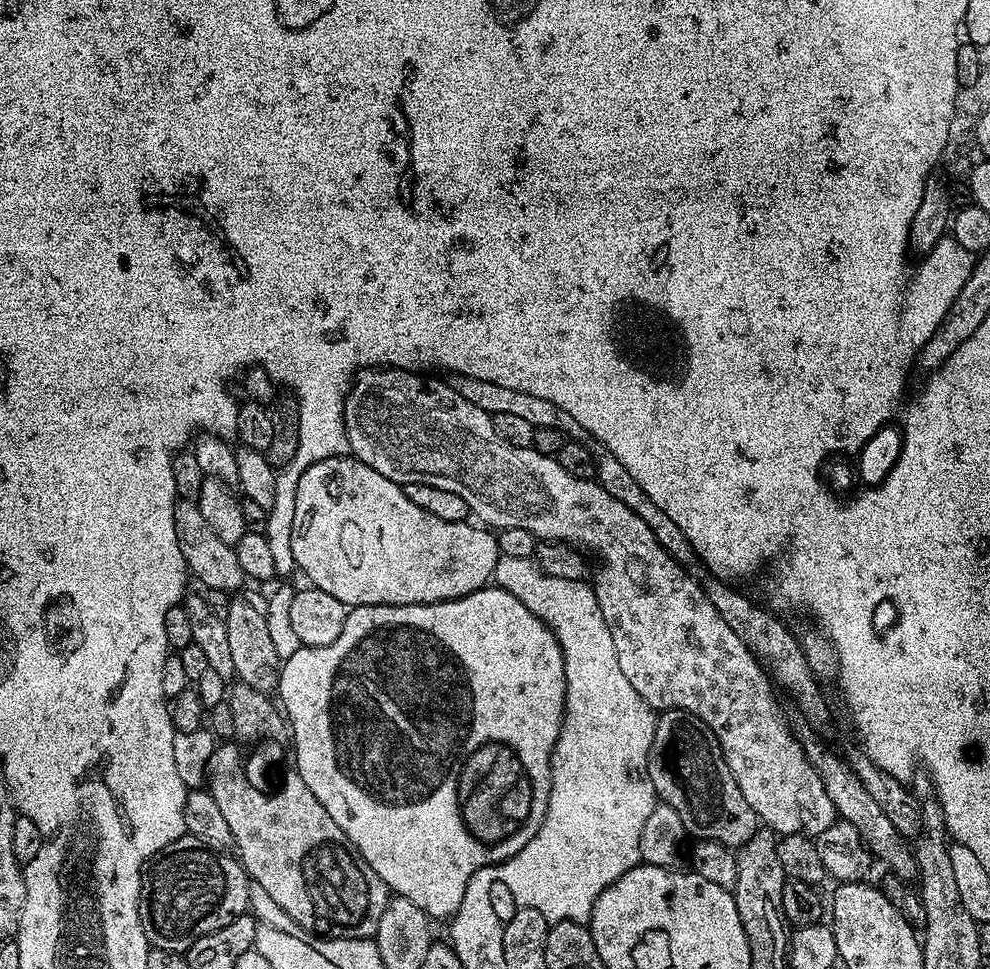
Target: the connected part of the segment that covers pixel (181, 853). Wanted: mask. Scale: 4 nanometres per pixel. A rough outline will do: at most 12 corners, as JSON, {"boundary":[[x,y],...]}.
{"boundary":[[180,834],[140,881],[152,948],[187,953],[249,911],[250,877]]}

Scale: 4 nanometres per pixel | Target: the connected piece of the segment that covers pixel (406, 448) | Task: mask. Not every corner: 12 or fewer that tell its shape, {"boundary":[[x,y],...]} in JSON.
{"boundary":[[363,376],[351,455],[600,559],[625,680],[757,821],[838,815],[761,661],[650,526],[488,412]]}

